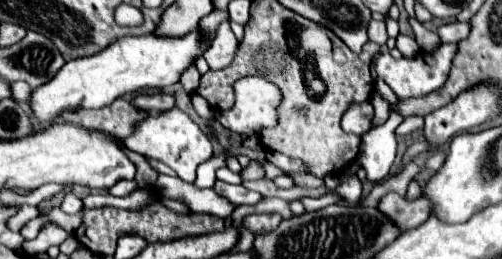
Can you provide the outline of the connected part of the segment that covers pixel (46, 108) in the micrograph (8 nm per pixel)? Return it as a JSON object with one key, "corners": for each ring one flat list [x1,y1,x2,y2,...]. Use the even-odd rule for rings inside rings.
{"corners":[[200,28,182,38,158,34,118,38,100,54,66,62,50,82,32,92,30,106,36,118,50,122,60,112,72,112,78,108,104,108,130,92,172,86,180,80,182,72,204,54,204,44,206,38]]}

